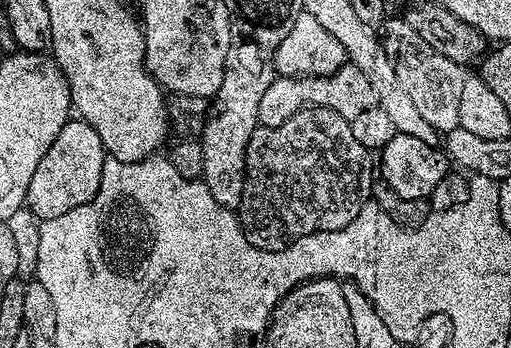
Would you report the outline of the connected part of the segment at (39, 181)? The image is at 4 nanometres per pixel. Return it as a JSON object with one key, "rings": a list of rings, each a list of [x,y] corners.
{"rings":[[[66,121],[64,127],[60,127],[60,135],[52,139],[52,147],[44,151],[44,159],[40,159],[36,166],[32,183],[28,183],[25,208],[32,210],[39,222],[43,222],[88,203],[100,187],[107,156],[106,148],[100,143],[100,135],[96,135],[96,130],[87,121]]]}

